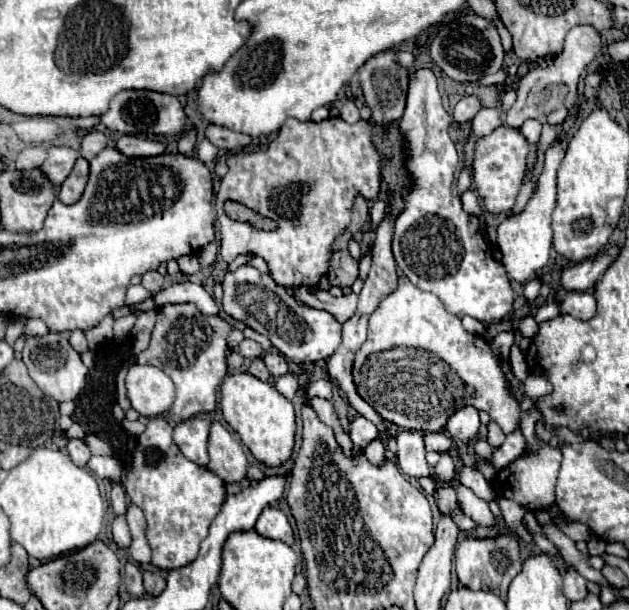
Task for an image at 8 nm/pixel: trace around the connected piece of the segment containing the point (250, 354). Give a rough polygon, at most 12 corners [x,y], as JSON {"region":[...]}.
{"region":[[244,339],[238,345],[238,353],[244,359],[262,357],[262,347]]}

